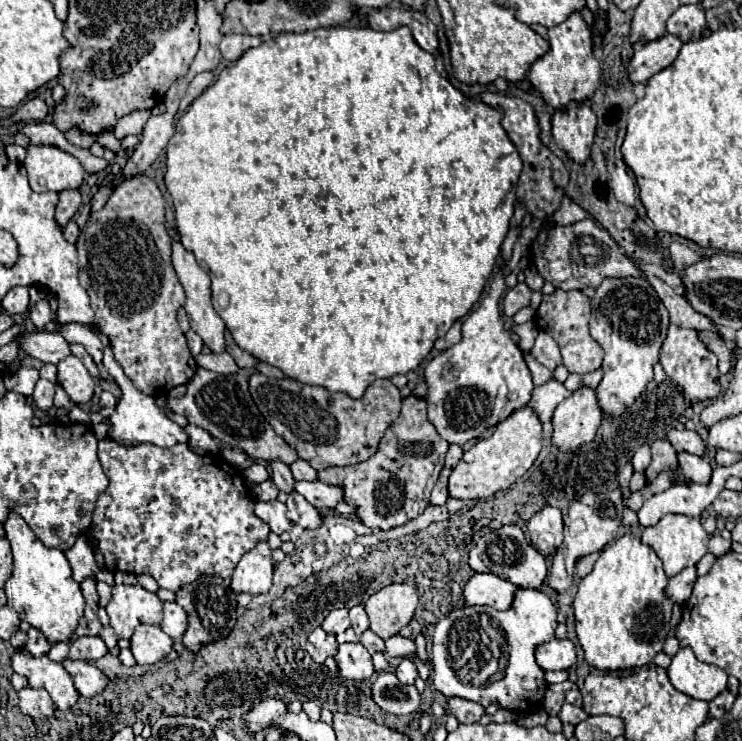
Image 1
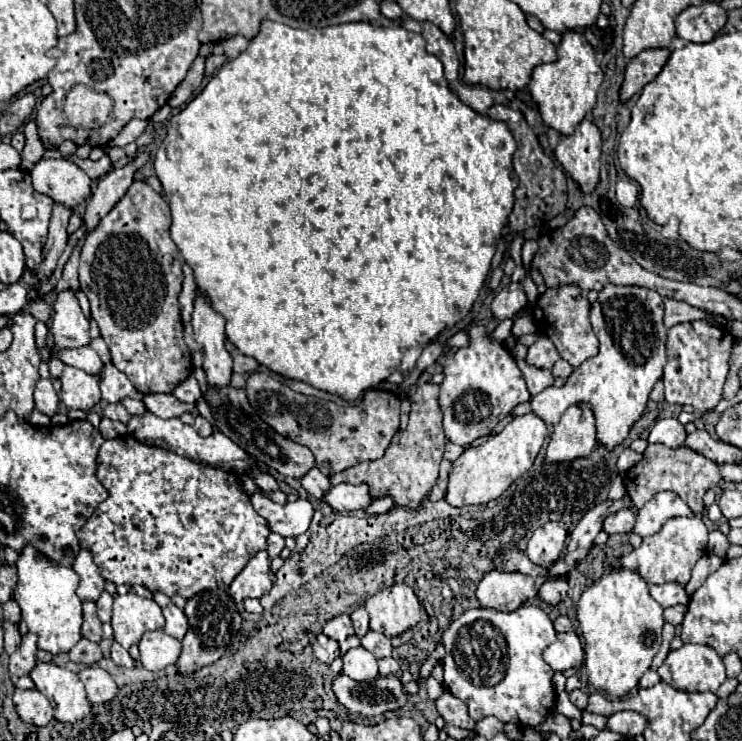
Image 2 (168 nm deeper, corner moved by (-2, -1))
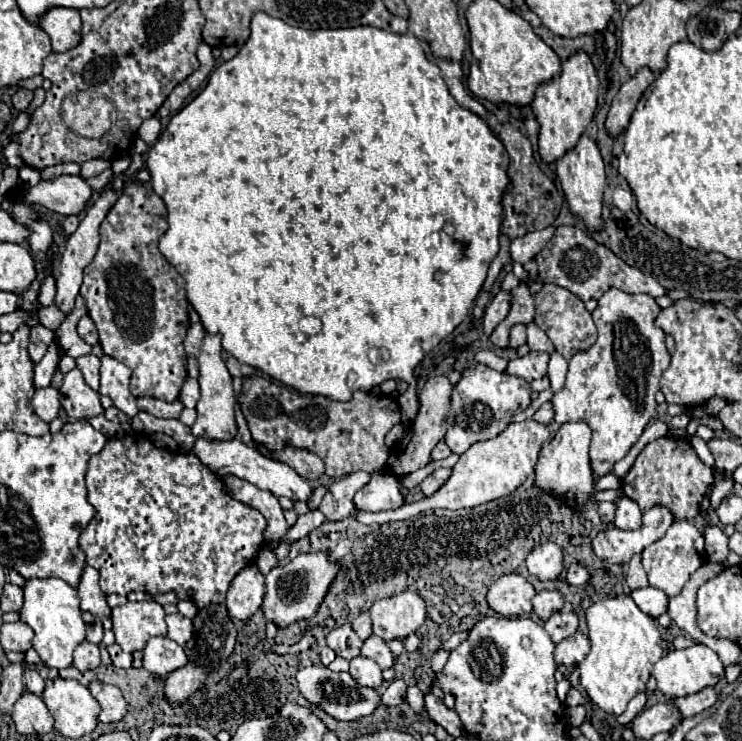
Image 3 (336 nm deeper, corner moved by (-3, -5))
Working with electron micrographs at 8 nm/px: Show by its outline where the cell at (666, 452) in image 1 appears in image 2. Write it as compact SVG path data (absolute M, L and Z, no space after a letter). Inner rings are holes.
M662 443L648 445L642 461L638 461L632 469L628 469L628 473L624 477L626 493L632 499L636 509L642 509L642 505L648 503L660 491L674 491L694 511L694 515L700 515L704 509L702 495L710 487L714 489L718 483L720 483L720 475L718 475L718 465L714 461L706 459L704 455L692 451L684 445L678 449L670 449Z

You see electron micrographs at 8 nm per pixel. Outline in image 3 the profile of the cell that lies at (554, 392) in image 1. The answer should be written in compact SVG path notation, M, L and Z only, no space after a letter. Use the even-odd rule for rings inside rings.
M609 289L597 303L593 311L593 321L599 331L599 339L595 345L585 353L579 351L569 361L569 373L565 387L553 395L553 413L555 421L585 421L593 429L591 439L591 467L593 473L603 477L607 475L613 465L627 455L631 445L639 439L645 425L655 415L655 393L659 391L659 377L669 367L671 355L665 347L665 333L655 325L655 317L661 313L661 307L651 295L639 293L629 295L619 289Z

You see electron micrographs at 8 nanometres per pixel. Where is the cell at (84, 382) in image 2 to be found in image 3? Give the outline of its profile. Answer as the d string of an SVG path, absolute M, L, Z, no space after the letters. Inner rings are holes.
M73 369L65 375L59 389L61 405L71 419L91 419L103 413L99 403L99 393L93 391L85 381L79 369Z

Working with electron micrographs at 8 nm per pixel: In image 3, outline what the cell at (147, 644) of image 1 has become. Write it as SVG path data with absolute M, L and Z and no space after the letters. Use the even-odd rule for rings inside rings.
M151 637L143 651L143 667L161 677L187 665L187 661L183 647L169 637Z

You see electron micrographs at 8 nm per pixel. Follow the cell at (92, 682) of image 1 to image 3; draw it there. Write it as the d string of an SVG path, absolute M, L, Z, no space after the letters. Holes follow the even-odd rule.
M91 681L89 691L97 699L97 703L101 705L99 721L113 723L113 721L119 721L125 715L127 701L123 699L119 687L107 685L107 683L101 683L101 681Z

